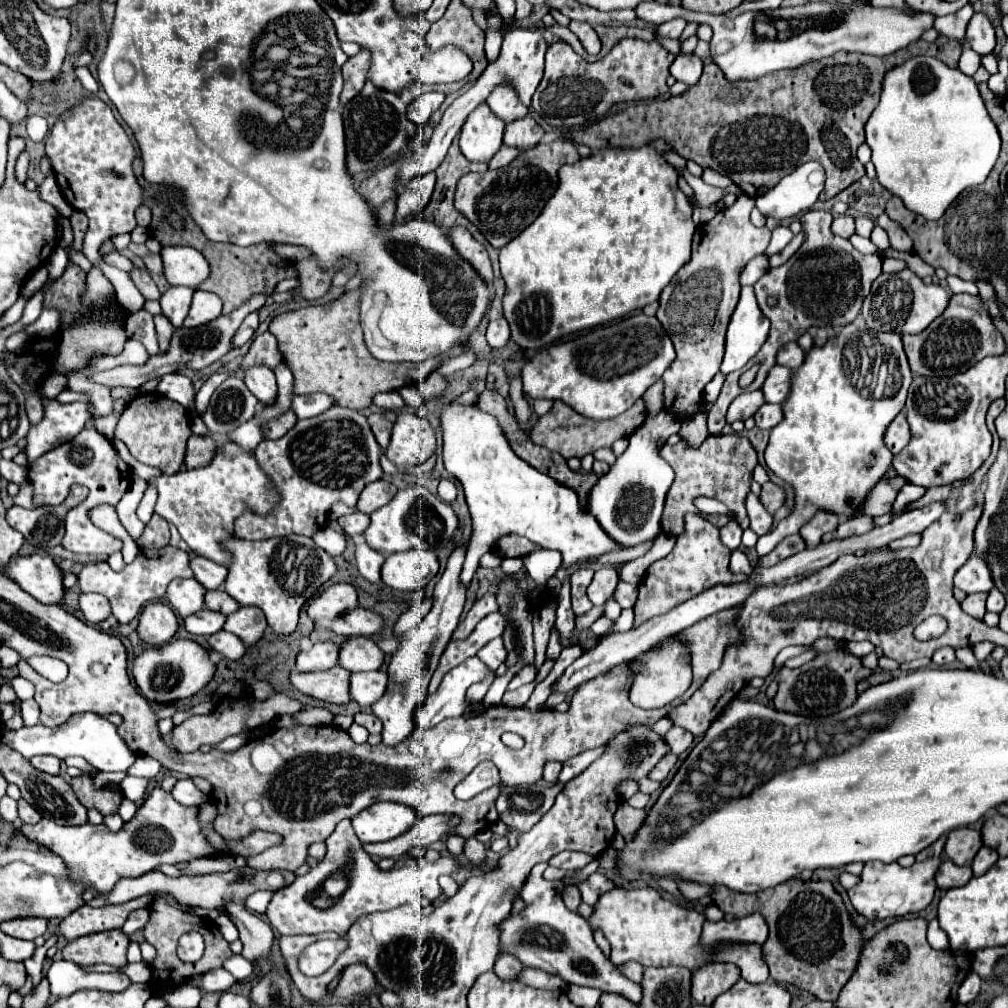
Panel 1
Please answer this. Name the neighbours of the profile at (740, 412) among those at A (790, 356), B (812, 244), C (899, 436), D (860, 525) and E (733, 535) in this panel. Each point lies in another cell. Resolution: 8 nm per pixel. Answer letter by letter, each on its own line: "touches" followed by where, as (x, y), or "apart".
A: apart
B: touches (751, 391)
C: apart
D: apart
E: apart

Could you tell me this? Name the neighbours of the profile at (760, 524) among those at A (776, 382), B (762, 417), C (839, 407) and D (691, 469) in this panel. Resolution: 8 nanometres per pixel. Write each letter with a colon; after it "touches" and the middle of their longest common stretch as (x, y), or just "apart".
A: apart
B: apart
C: touches (766, 533)
D: touches (746, 509)

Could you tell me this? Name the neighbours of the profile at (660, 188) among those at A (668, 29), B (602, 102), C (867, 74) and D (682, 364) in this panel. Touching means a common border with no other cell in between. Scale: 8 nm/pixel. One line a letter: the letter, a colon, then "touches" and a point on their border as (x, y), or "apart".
A: apart
B: apart
C: touches (619, 147)
D: touches (682, 267)

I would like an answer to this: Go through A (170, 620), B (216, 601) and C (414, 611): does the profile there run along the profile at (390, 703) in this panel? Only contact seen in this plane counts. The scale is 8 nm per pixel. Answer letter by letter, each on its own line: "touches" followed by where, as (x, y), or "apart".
A: apart
B: apart
C: touches (421, 620)

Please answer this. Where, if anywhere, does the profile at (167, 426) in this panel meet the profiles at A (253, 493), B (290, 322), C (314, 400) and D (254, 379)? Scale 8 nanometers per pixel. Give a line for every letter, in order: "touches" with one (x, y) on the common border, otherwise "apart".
A: touches (171, 474)
B: apart
C: apart
D: apart

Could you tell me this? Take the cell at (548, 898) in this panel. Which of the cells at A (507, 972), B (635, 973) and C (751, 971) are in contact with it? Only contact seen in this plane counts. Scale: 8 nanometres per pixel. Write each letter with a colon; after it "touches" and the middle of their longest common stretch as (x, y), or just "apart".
A: touches (515, 956)
B: touches (627, 977)
C: touches (612, 962)

